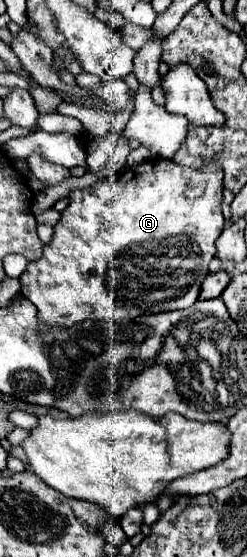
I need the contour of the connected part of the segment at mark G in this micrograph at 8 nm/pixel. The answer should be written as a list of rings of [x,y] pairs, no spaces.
[[[151,158],[99,184],[73,190],[69,194],[71,204],[53,226],[55,234],[51,242],[45,244],[43,256],[29,262],[27,270],[21,274],[21,292],[37,306],[41,322],[67,328],[83,320],[117,322],[141,314],[193,306],[201,282],[209,274],[207,266],[217,252],[215,242],[225,226],[221,212],[223,190],[221,166],[213,166],[211,162],[205,170],[189,170],[187,166],[177,166],[177,162],[163,158]]]

